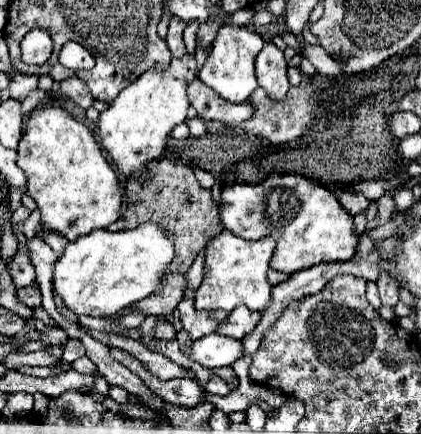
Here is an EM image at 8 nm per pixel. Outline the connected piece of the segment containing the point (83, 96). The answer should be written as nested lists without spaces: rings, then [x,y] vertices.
[[[70,77],[66,81],[60,83],[60,91],[70,97],[76,105],[80,105],[82,109],[88,109],[92,103],[94,103],[94,97],[92,93],[88,91],[88,87],[78,79],[78,77]]]

